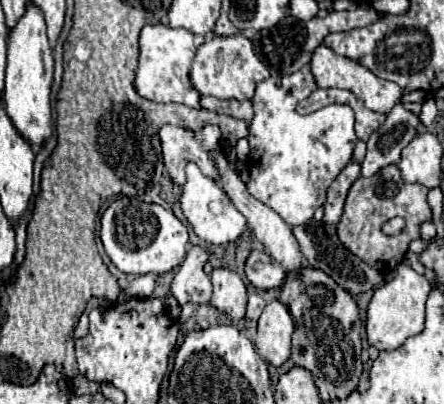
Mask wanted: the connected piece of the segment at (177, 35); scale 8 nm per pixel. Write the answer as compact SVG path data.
M163 24L145 26L139 36L139 68L135 76L135 90L141 98L153 102L175 102L189 108L201 108L201 94L189 80L189 70L195 58L193 34L189 30L175 30Z

